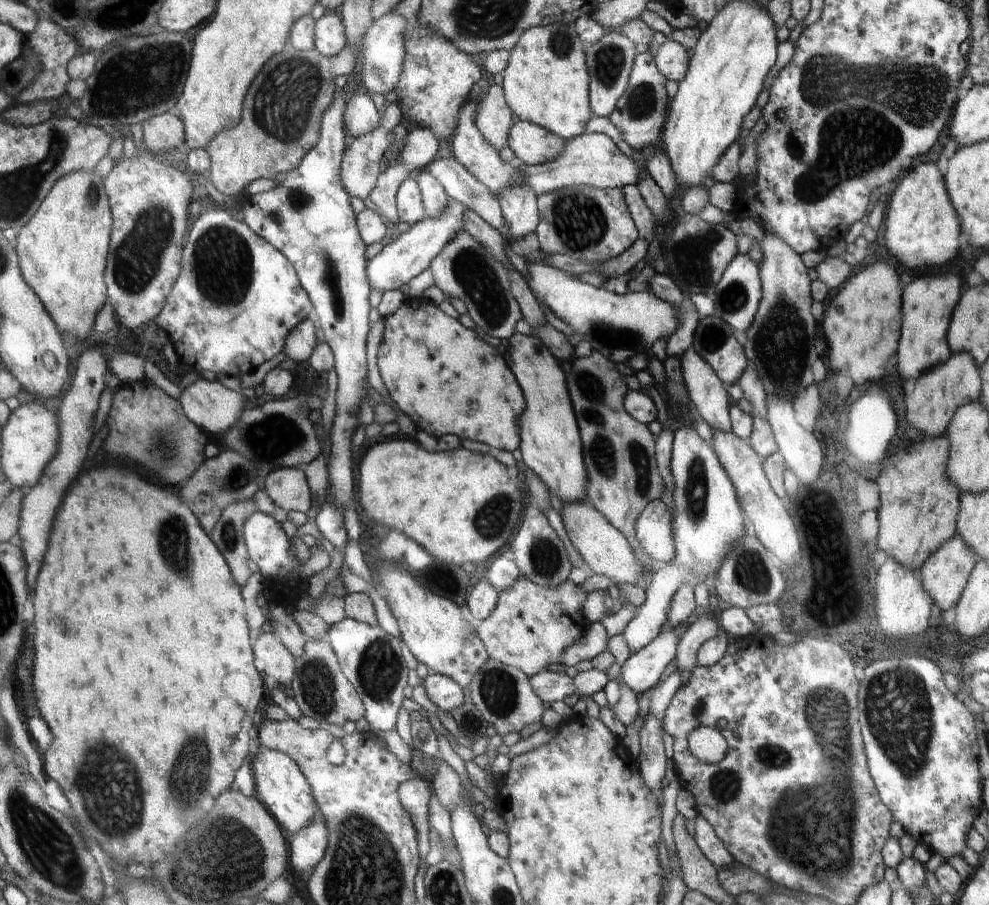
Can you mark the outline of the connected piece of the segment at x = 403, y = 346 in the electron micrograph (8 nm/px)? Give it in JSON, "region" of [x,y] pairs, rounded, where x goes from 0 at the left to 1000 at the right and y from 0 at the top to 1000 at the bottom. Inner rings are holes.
{"region":[[[428,327],[412,328],[397,348],[390,348],[386,351],[386,355],[389,361],[387,362],[387,372],[381,389],[383,412],[398,446],[406,456],[418,464],[420,471],[423,471],[425,475],[435,477],[435,480],[441,480],[441,482],[459,480],[459,482],[465,482],[465,484],[475,484],[475,486],[481,486],[481,488],[489,488],[489,491],[493,491],[496,495],[504,495],[504,497],[520,499],[524,495],[526,484],[524,484],[523,464],[526,457],[530,455],[530,436],[524,424],[523,417],[515,408],[515,404],[512,404],[510,396],[504,391],[502,385],[497,385],[497,381],[493,380],[492,377],[489,378],[487,373],[483,373],[479,364],[469,362],[461,351],[451,349],[443,338],[435,336],[433,330],[429,331]]]}

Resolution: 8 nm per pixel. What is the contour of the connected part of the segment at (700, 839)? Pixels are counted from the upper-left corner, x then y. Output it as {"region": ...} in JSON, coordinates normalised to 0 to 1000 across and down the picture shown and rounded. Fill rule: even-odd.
{"region":[[[708,899],[702,908],[704,930],[712,946],[727,960],[734,959],[742,951],[741,946],[733,938],[732,931],[724,924],[718,909]]]}

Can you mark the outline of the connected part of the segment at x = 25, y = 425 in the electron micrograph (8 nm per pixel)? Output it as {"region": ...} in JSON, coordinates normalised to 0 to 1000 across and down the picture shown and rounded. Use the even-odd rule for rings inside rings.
{"region":[[[26,446],[12,456],[3,473],[2,515],[15,539],[33,541],[62,496],[62,466],[44,446]]]}

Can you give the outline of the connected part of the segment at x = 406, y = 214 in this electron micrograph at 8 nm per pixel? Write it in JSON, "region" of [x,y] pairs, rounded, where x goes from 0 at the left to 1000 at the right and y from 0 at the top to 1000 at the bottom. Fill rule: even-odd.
{"region":[[[419,193],[410,197],[405,201],[399,222],[404,244],[420,249],[432,240],[429,220],[426,218],[426,209]]]}

